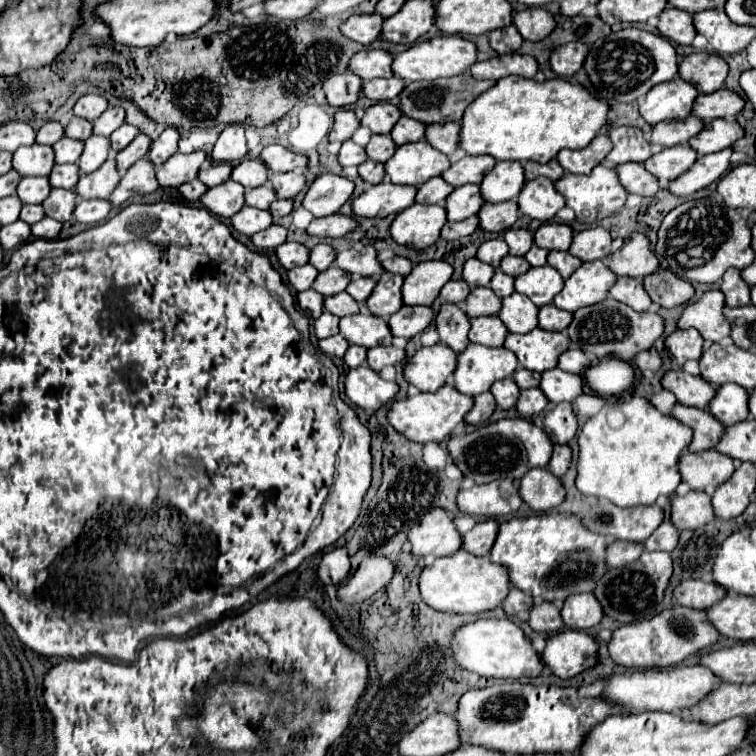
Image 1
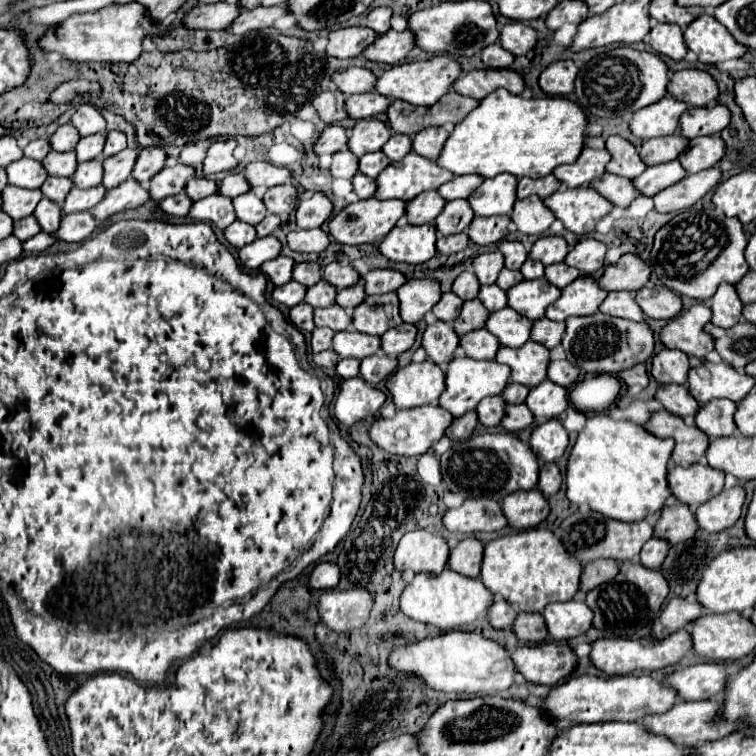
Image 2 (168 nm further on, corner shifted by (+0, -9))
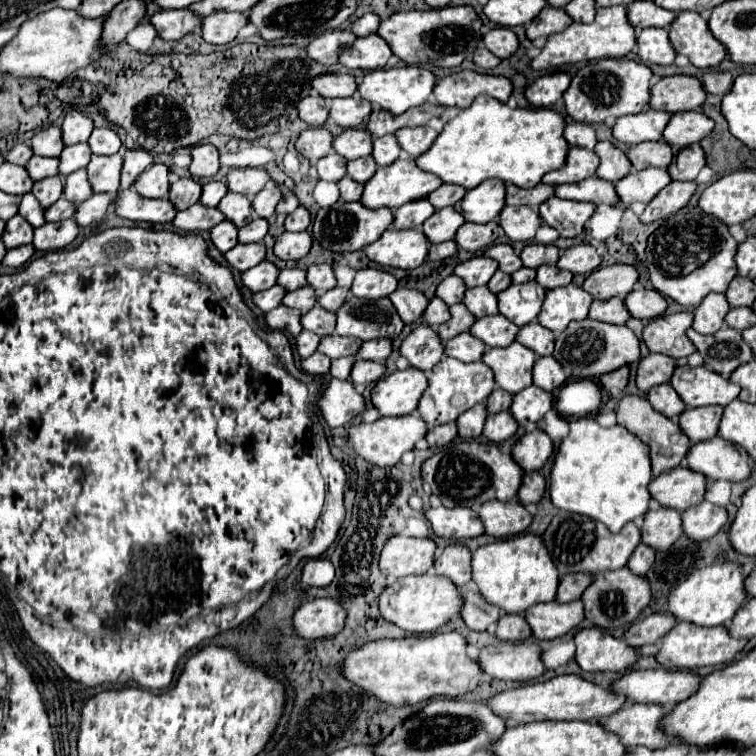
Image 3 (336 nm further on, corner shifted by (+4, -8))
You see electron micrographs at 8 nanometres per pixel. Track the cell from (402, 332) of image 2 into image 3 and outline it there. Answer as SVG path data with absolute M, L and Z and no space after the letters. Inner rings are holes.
M376 339L376 341L366 341L360 347L360 357L362 359L370 359L370 361L386 361L386 357L392 353L392 341L384 339Z

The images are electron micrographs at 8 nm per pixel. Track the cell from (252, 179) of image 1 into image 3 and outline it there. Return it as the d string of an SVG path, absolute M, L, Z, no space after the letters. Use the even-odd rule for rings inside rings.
M212 181L212 183L206 183L202 187L202 197L200 197L200 203L206 205L206 207L216 207L220 203L220 199L228 193L226 189L226 183L224 181Z

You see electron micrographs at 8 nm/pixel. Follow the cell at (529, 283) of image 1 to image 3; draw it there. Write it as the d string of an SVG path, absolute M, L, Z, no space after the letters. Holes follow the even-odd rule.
M528 281L524 285L510 285L498 293L498 307L504 317L508 317L518 327L532 323L544 303L546 289L538 281Z

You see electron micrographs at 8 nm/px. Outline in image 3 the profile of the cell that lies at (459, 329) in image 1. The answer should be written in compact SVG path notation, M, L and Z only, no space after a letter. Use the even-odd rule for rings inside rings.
M418 325L400 347L400 353L420 371L430 371L444 355L444 343L430 325Z

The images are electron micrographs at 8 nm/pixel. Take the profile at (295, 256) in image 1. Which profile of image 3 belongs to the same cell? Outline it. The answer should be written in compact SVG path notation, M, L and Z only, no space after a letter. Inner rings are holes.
M262 261L260 265L256 265L256 267L252 267L252 269L248 269L248 271L242 273L242 283L244 283L250 291L254 291L254 293L266 291L266 289L270 289L272 285L276 285L278 273L280 273L280 271L278 271L278 267L276 267L274 263Z

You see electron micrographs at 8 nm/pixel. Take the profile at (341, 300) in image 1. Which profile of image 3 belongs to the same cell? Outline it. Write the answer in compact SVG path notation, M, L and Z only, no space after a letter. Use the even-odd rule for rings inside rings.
M316 305L312 311L302 315L302 327L320 337L332 335L334 327L336 327L336 315L328 313L326 309L320 309L320 305Z

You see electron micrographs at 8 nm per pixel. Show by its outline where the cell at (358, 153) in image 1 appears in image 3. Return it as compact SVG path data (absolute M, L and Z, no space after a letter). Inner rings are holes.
M332 151L324 159L318 161L316 169L318 169L320 179L324 179L324 181L340 181L346 175L346 161L336 151Z

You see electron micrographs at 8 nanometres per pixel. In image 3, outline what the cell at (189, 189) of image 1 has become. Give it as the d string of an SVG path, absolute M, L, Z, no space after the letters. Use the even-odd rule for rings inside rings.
M122 191L116 201L116 215L130 221L150 221L150 223L170 223L176 217L176 207L168 199L146 199L136 191Z

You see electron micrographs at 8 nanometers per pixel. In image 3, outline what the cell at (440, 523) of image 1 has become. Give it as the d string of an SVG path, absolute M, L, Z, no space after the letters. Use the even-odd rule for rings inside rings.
M390 537L380 555L380 571L392 577L424 575L434 565L436 543L432 539Z

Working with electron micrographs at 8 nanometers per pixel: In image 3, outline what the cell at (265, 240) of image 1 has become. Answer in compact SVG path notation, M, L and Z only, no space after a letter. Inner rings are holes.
M248 243L248 245L236 245L226 253L226 261L238 269L238 271L246 271L254 265L258 265L260 261L264 261L266 257L266 245L260 243Z

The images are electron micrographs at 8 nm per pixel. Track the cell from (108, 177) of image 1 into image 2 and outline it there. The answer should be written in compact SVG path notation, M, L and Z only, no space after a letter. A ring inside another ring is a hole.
M96 186L92 190L80 190L80 188L72 188L70 194L66 196L64 204L62 204L62 212L64 214L72 214L72 212L82 212L82 210L90 210L94 208L102 198L104 198L106 190L102 186Z

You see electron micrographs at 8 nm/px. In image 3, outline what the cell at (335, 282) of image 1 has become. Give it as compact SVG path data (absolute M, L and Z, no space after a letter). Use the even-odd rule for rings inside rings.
M306 285L306 287L298 289L298 291L288 291L282 303L288 305L288 307L296 307L302 313L306 313L318 303L318 297L316 297L316 291L310 285Z

